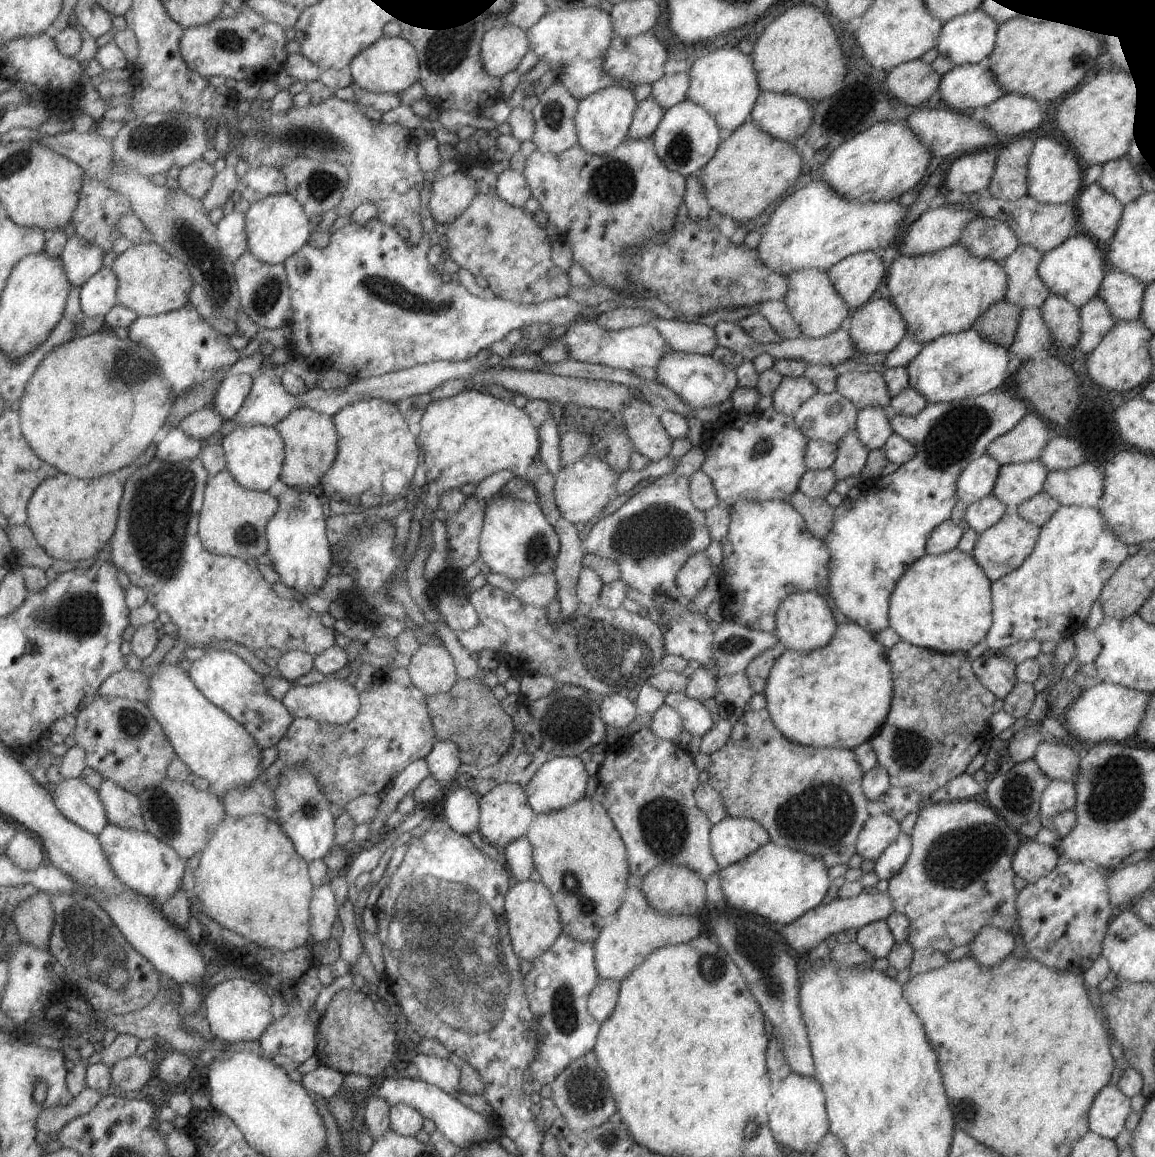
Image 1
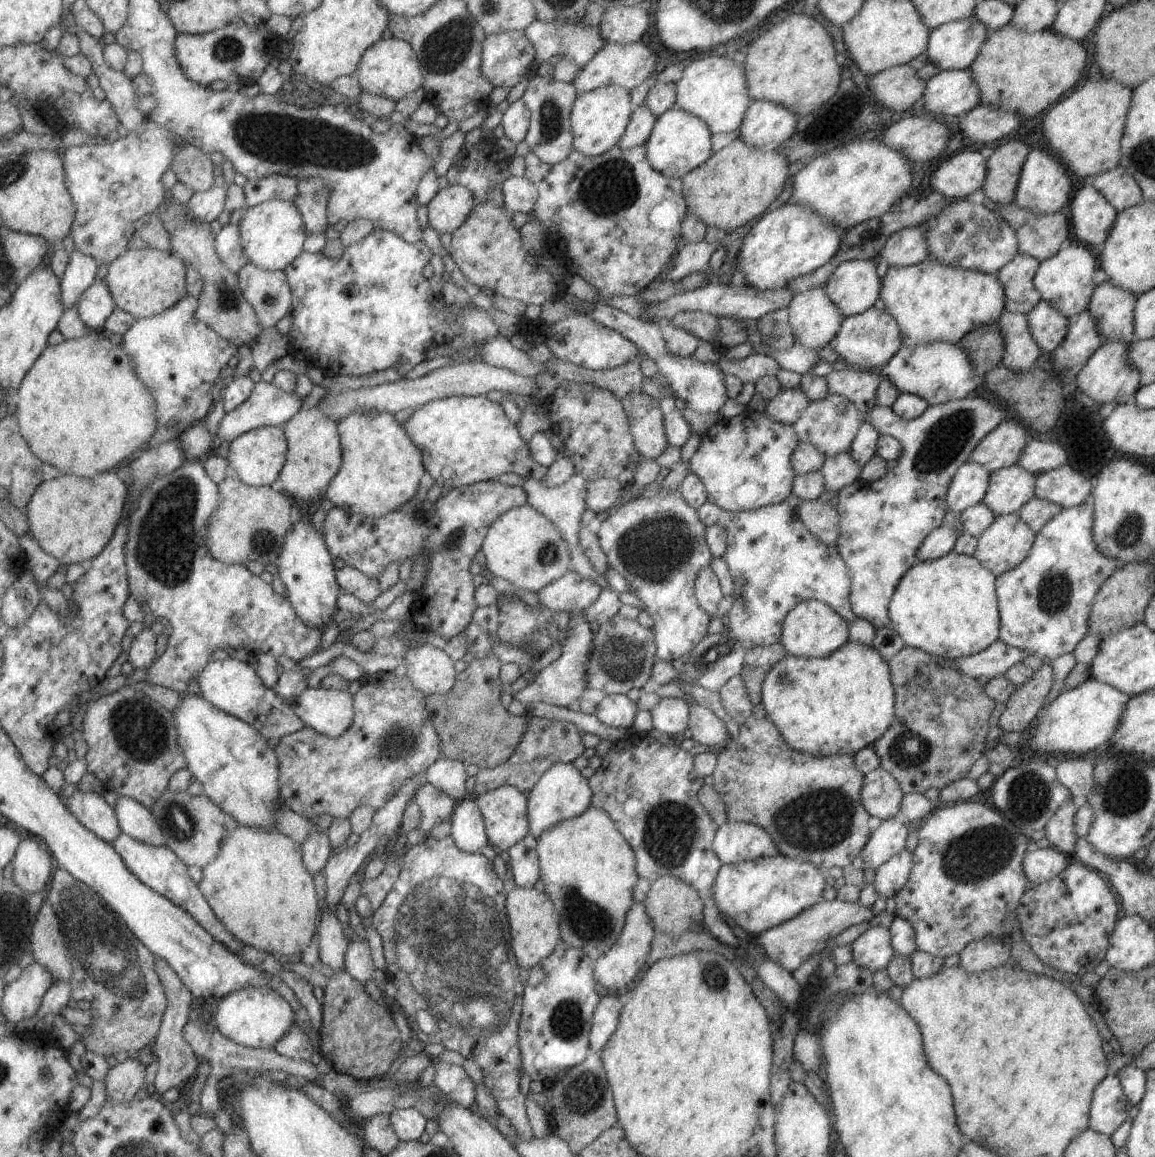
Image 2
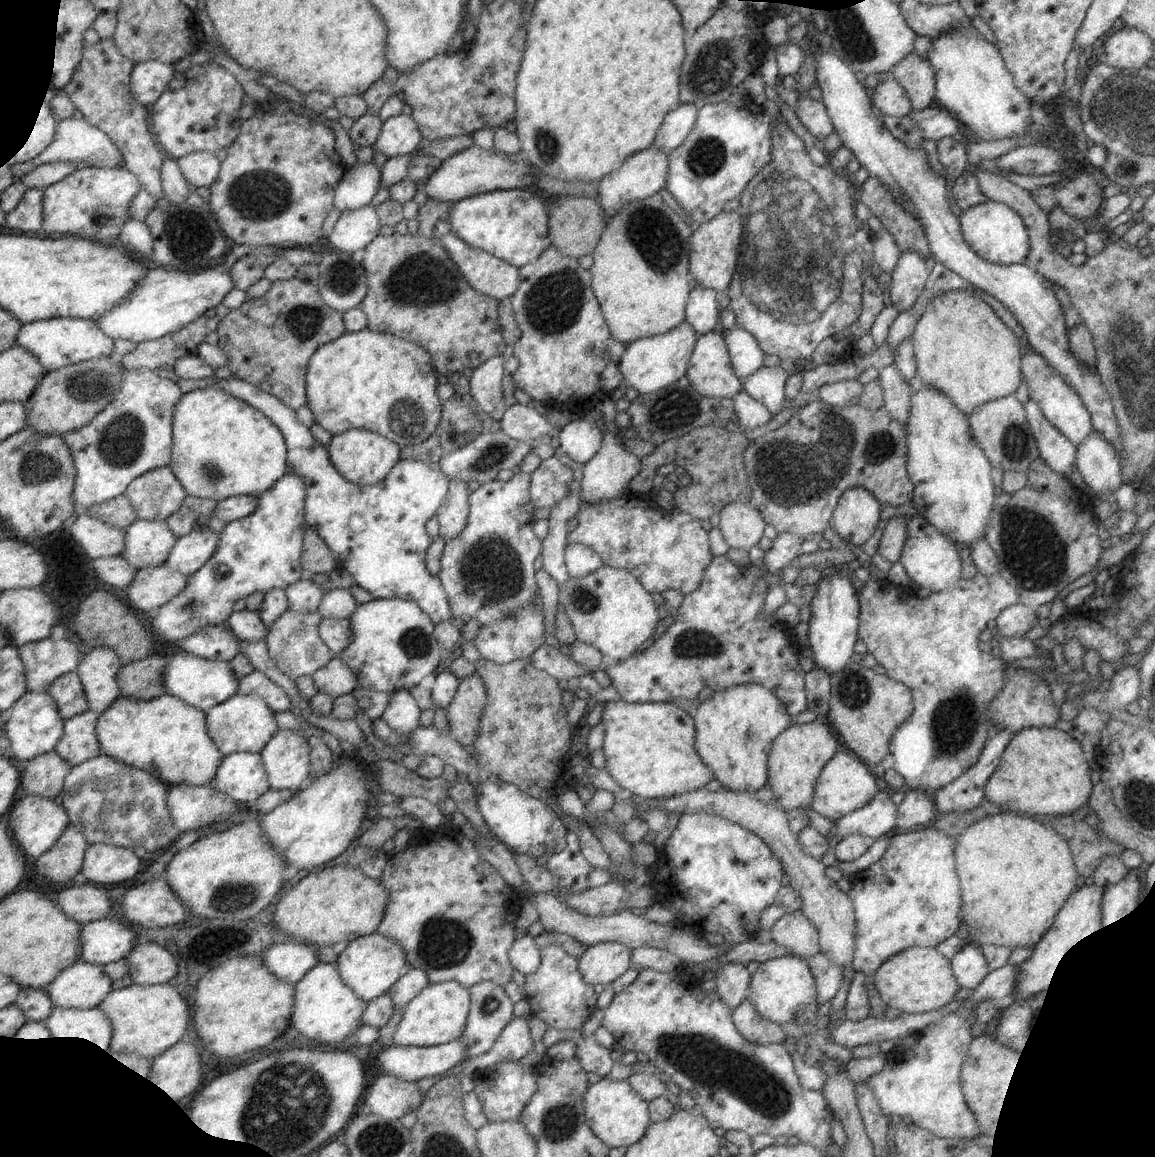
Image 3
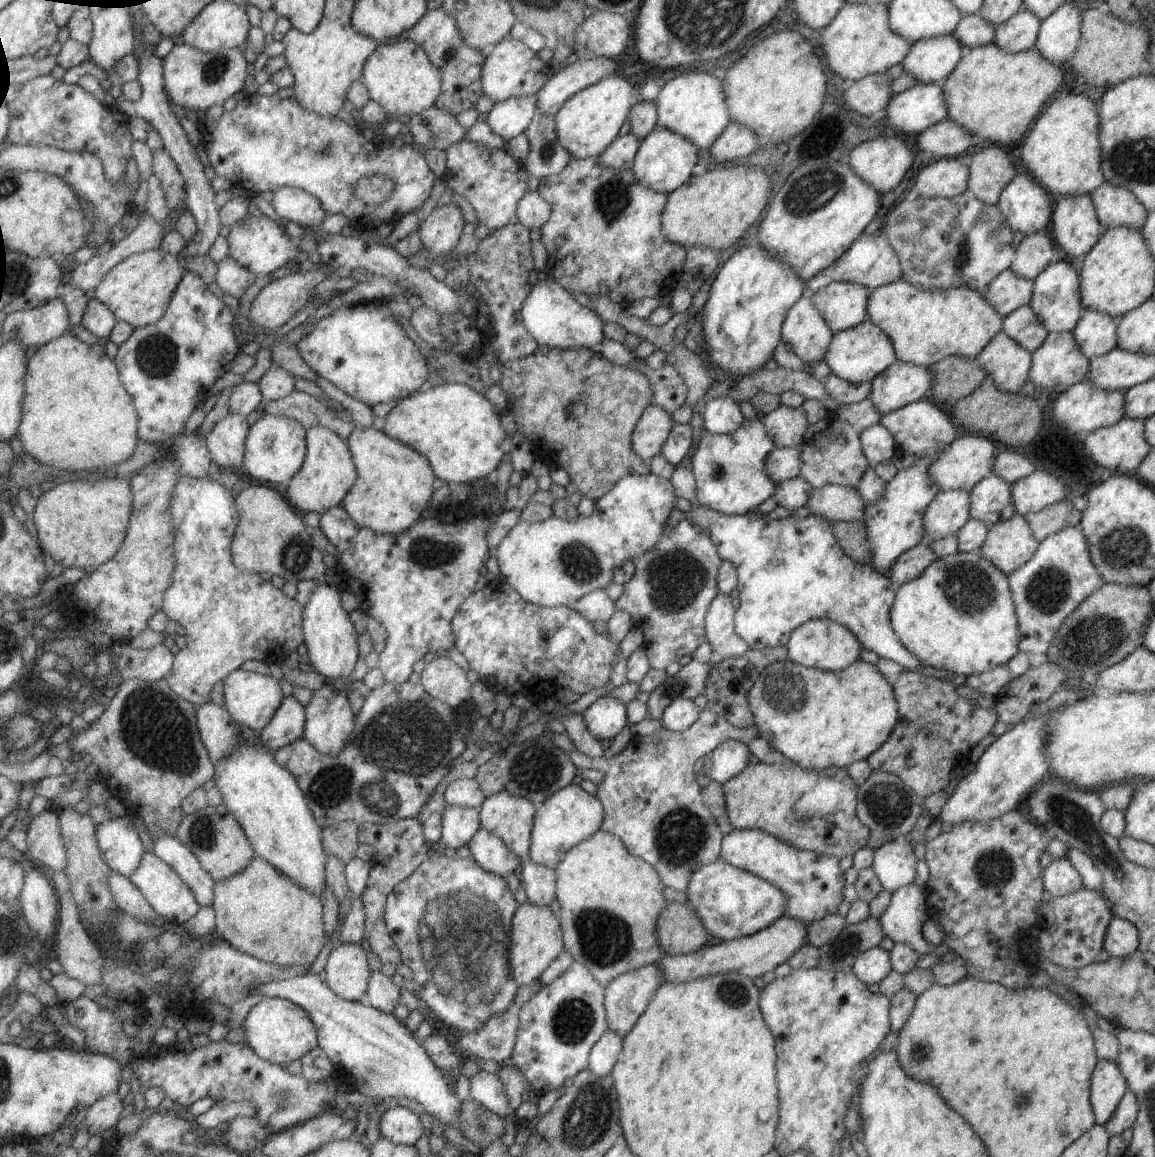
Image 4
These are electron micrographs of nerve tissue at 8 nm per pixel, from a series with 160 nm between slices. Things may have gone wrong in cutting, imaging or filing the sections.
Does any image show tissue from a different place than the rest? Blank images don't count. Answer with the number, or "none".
none

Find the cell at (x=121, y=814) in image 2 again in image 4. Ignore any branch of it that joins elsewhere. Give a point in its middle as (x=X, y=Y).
(x=168, y=848)

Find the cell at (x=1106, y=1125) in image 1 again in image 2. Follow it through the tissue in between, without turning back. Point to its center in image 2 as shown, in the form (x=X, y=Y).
(x=1110, y=1106)

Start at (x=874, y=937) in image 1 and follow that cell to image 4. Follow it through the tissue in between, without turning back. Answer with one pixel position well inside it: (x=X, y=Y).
(x=872, y=966)

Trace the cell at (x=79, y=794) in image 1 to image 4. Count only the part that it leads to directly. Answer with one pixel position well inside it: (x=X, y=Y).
(x=118, y=841)

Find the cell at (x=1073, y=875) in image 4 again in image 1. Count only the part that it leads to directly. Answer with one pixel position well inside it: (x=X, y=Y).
(x=1032, y=861)

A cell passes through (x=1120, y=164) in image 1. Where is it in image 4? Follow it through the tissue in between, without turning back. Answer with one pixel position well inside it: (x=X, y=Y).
(x=1115, y=207)

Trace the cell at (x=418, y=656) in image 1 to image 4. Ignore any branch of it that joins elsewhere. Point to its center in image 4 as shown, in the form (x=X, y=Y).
(x=444, y=681)

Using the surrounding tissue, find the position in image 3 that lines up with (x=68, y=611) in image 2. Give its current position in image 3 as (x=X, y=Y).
(x=1077, y=686)

